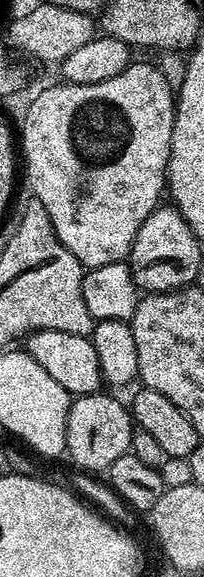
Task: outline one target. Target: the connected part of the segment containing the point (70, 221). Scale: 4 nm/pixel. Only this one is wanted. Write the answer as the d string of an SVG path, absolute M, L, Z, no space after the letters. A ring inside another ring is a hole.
M131 62L129 67L124 69L124 73L116 73L116 77L108 77L108 81L96 81L96 85L76 85L58 81L55 87L46 87L30 103L30 108L26 111L26 120L22 123L22 135L20 131L20 159L24 164L24 179L30 182L33 198L48 209L48 217L52 221L52 229L56 237L76 257L82 262L83 268L99 267L100 265L112 265L123 262L129 256L132 245L136 241L136 233L140 233L140 225L148 221L148 217L153 213L155 207L159 206L158 199L167 190L166 182L166 161L170 158L170 138L174 128L174 108L176 106L176 91L170 88L170 79L158 67L153 67L150 63Z

